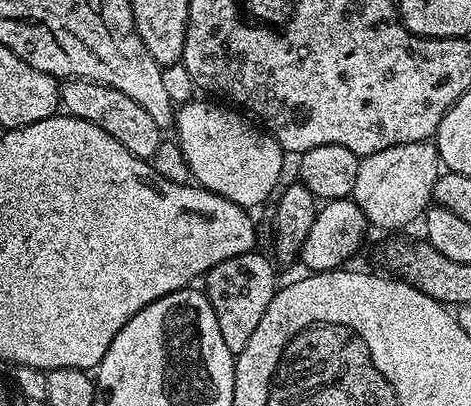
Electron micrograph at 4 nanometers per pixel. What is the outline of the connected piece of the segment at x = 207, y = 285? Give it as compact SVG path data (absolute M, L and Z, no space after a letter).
M261 252L230 256L230 260L222 260L222 264L214 264L202 279L202 289L210 300L210 308L214 308L214 316L218 316L218 329L222 331L222 340L232 355L238 355L242 348L254 336L262 316L266 316L266 308L270 308L270 300L274 300L278 289L276 270L273 259Z

